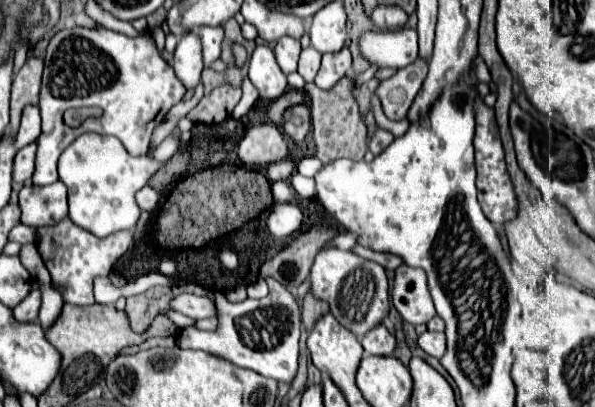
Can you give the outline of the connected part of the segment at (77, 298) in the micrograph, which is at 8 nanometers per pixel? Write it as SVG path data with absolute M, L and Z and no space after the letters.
M62 221L62 225L56 225L54 229L42 229L42 241L38 241L38 251L44 259L46 269L52 275L52 281L66 287L64 301L72 305L90 305L94 303L94 291L92 281L96 275L108 275L114 267L114 263L128 251L132 243L132 231L114 233L106 239L98 239L92 233L76 227L72 221Z

